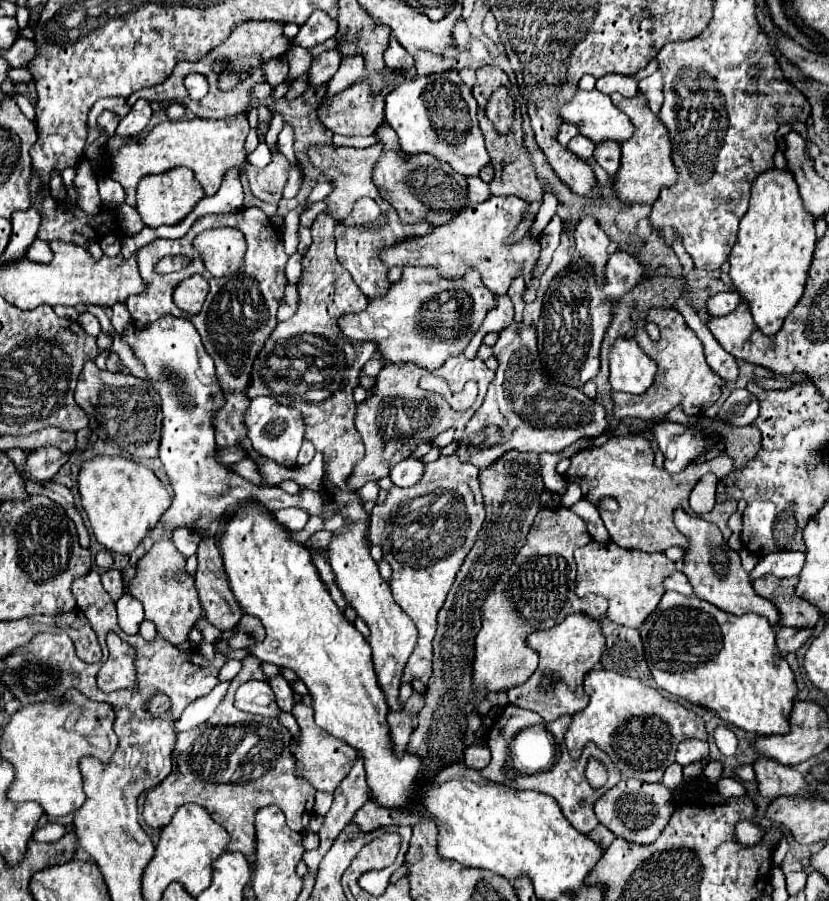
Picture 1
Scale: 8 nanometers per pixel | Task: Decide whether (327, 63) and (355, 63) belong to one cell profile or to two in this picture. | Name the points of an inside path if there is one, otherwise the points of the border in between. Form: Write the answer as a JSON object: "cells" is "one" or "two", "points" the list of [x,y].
{"cells":"two","points":[[326,87],[338,71],[343,59]]}

